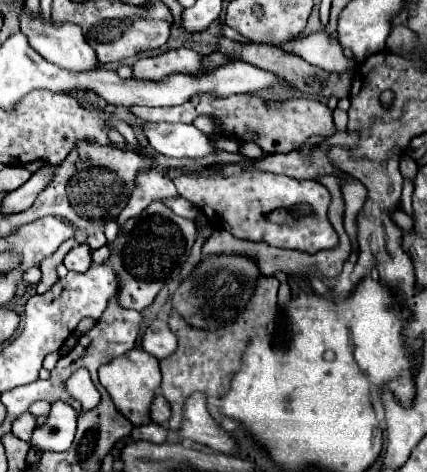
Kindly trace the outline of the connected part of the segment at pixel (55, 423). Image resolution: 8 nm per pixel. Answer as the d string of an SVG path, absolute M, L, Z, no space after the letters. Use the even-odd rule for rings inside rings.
M53 403L53 409L43 425L37 425L29 445L41 453L67 451L73 443L77 429L77 413L69 403Z

